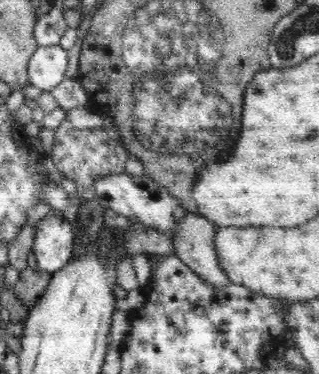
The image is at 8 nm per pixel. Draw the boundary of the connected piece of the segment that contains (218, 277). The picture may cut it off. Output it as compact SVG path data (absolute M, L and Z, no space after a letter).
M193 211L177 224L171 238L176 255L197 276L214 288L225 288L231 284L231 279L224 274L217 259L215 238L218 229L215 223Z

